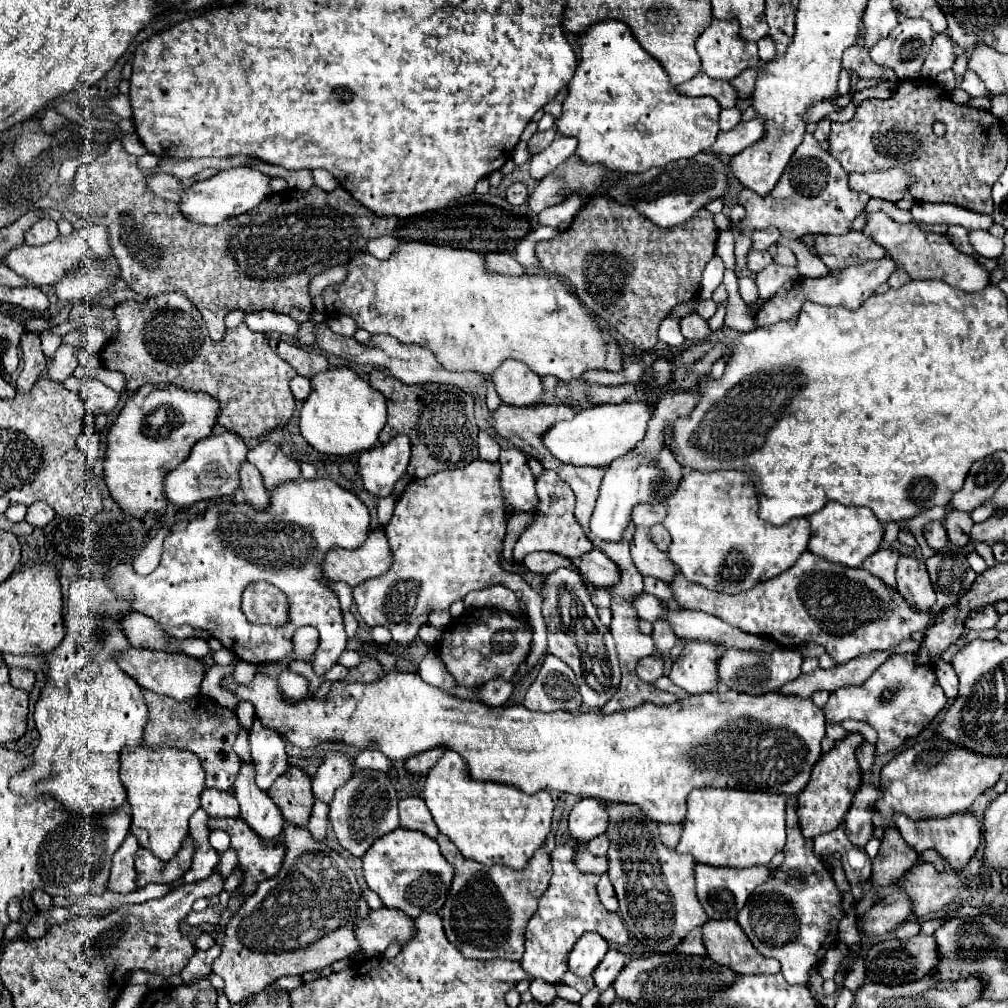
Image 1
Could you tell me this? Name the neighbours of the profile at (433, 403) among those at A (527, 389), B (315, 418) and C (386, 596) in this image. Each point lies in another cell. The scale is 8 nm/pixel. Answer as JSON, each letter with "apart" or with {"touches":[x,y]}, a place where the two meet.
{"A":"apart","B":{"touches":[376,389]},"C":{"touches":[425,476]}}

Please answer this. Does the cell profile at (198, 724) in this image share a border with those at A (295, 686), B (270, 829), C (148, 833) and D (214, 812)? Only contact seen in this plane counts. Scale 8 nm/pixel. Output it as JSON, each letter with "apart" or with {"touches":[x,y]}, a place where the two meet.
{"A":"apart","B":{"touches":[236,776]},"C":{"touches":[184,750]},"D":{"touches":[219,790]}}

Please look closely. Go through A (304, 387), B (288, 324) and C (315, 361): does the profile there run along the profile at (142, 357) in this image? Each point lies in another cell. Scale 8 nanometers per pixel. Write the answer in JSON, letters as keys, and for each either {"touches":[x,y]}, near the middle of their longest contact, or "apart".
{"A":{"touches":[290,388]},"B":{"touches":[255,330]},"C":{"touches":[284,360]}}

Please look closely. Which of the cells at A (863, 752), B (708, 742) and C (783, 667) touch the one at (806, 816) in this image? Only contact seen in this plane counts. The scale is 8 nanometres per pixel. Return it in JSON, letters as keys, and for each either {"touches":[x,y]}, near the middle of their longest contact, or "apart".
{"A":{"touches":[857,759]},"B":{"touches":[810,773]},"C":"apart"}

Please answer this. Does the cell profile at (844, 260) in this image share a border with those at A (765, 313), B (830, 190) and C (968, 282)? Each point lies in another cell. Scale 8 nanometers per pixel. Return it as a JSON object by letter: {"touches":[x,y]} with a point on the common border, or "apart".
{"A":{"touches":[863,262]},"B":{"touches":[831,235]},"C":{"touches":[875,242]}}

